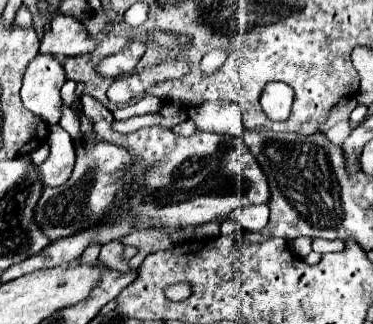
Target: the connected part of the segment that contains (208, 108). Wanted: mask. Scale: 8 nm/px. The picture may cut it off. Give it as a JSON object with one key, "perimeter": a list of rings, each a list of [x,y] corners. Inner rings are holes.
{"perimeter":[[[231,100],[205,102],[187,112],[189,112],[189,118],[197,124],[197,130],[211,130],[211,132],[231,134],[231,136],[243,134],[241,110]]]}

